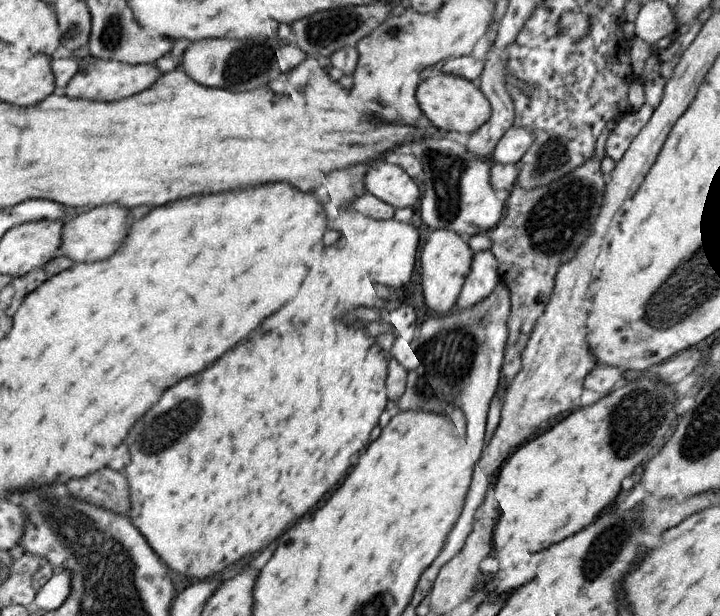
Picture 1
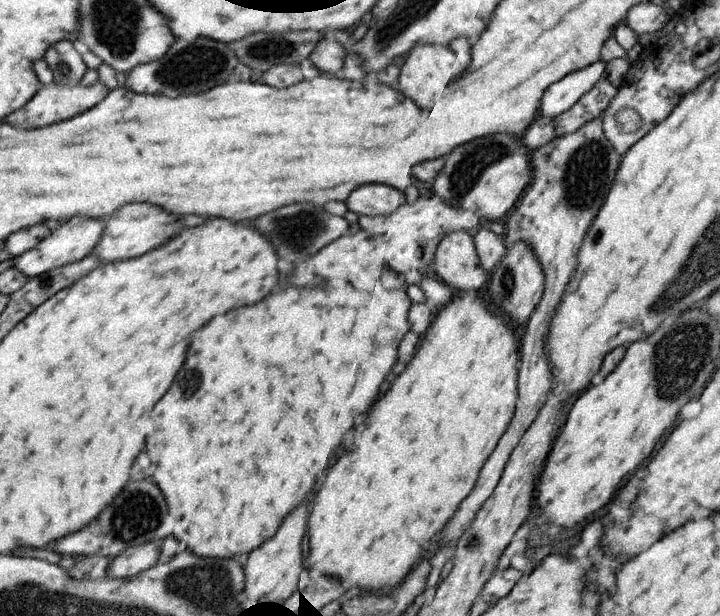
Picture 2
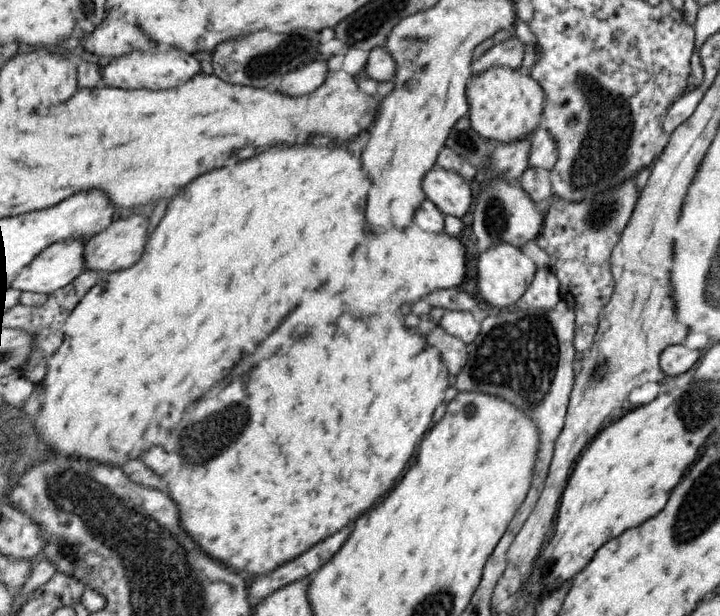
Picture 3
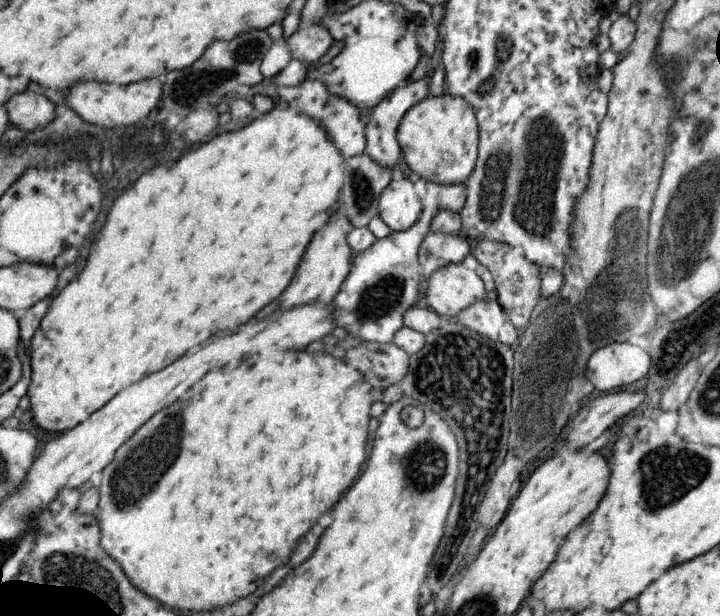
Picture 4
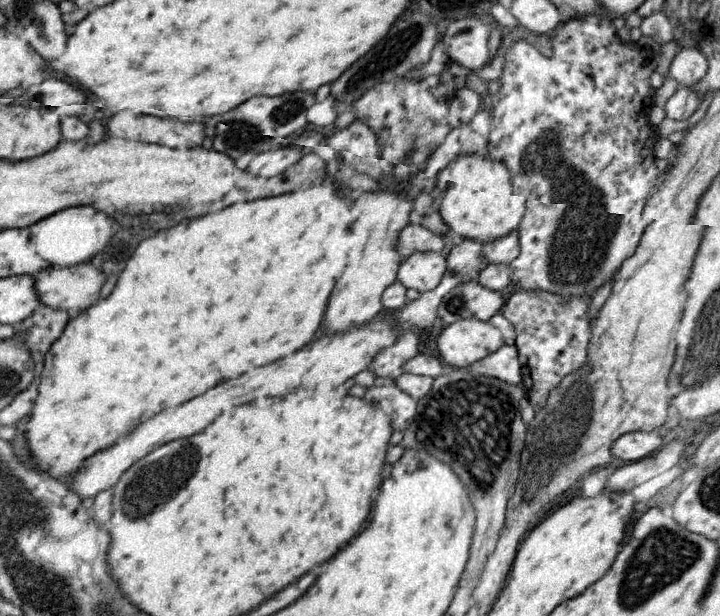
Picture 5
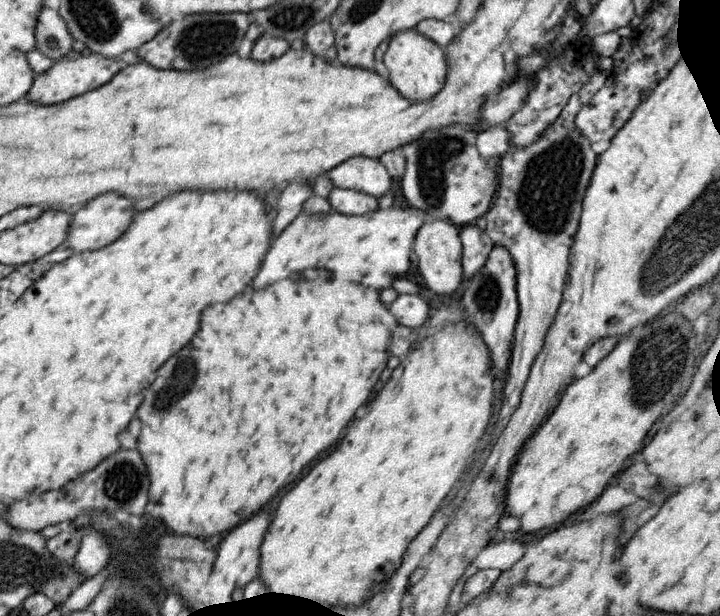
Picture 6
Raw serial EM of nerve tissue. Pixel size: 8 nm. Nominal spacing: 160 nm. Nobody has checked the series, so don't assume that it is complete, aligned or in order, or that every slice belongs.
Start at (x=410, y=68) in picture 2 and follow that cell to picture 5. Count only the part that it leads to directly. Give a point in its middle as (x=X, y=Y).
(x=484, y=200)

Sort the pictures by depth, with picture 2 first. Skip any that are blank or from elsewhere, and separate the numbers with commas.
2, 6, 1, 3, 5, 4

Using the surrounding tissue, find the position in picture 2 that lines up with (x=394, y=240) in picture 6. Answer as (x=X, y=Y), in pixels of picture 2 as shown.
(x=414, y=249)

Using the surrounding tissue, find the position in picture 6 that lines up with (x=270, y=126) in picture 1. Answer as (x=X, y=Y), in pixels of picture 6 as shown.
(x=242, y=112)

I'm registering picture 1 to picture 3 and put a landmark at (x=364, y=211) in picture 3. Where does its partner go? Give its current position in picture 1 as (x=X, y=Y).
(x=331, y=236)

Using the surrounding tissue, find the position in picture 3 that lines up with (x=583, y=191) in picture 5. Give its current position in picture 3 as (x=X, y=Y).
(x=618, y=117)

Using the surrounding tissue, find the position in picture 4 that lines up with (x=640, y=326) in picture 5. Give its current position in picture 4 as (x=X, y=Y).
(x=600, y=238)

